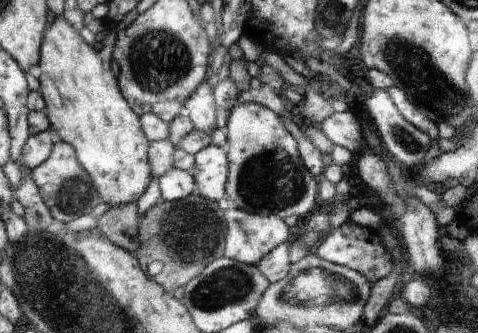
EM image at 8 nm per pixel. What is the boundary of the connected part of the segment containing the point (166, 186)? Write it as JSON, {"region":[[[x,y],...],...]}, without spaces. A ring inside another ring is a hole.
{"region":[[[172,167],[159,182],[166,201],[178,202],[198,192],[197,177],[190,170]]]}

